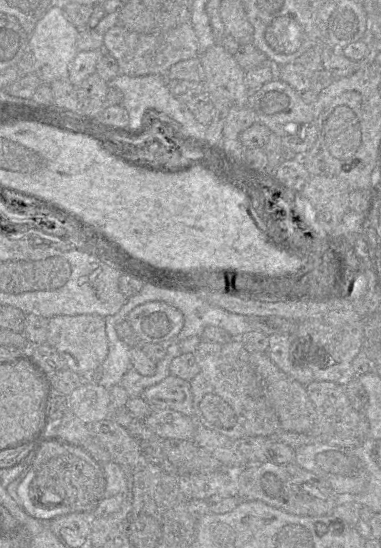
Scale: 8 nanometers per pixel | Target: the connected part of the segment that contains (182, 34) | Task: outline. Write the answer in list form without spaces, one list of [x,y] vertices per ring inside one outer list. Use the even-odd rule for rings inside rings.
[[[191,22],[157,34],[141,34],[117,24],[104,33],[103,50],[115,58],[120,74],[128,76],[166,76],[176,63],[199,57],[198,39]]]

